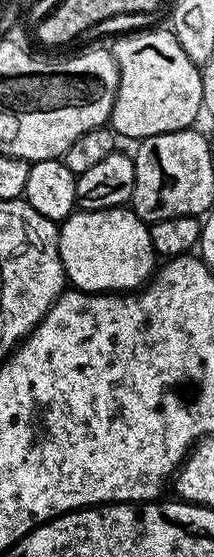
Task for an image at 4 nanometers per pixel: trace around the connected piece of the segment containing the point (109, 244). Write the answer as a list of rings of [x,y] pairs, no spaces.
[[[128,207],[108,208],[107,210],[74,210],[65,220],[60,221],[59,254],[65,267],[68,283],[82,292],[103,292],[124,294],[140,289],[149,283],[159,264],[159,257],[151,246],[149,224],[140,220],[136,212]]]

